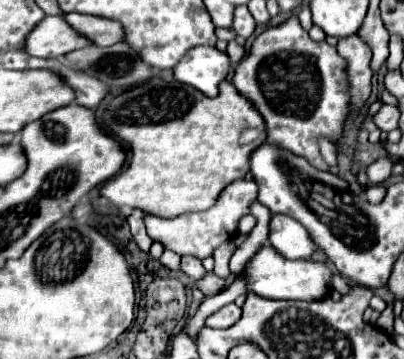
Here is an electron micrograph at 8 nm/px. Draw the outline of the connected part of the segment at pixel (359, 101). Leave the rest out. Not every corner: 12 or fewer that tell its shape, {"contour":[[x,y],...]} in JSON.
{"contour":[[352,34],[338,40],[348,60],[350,110],[362,108],[370,96],[368,44]]}

